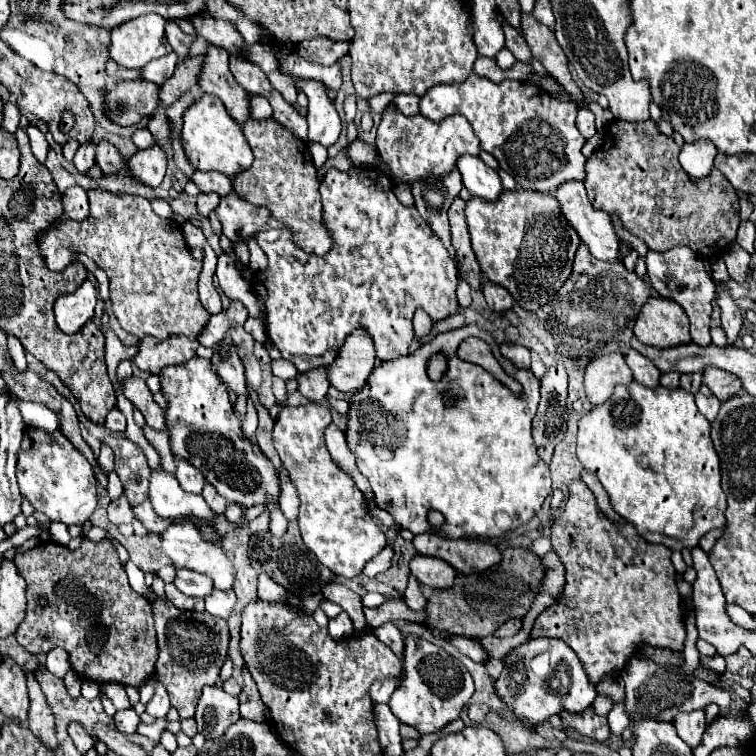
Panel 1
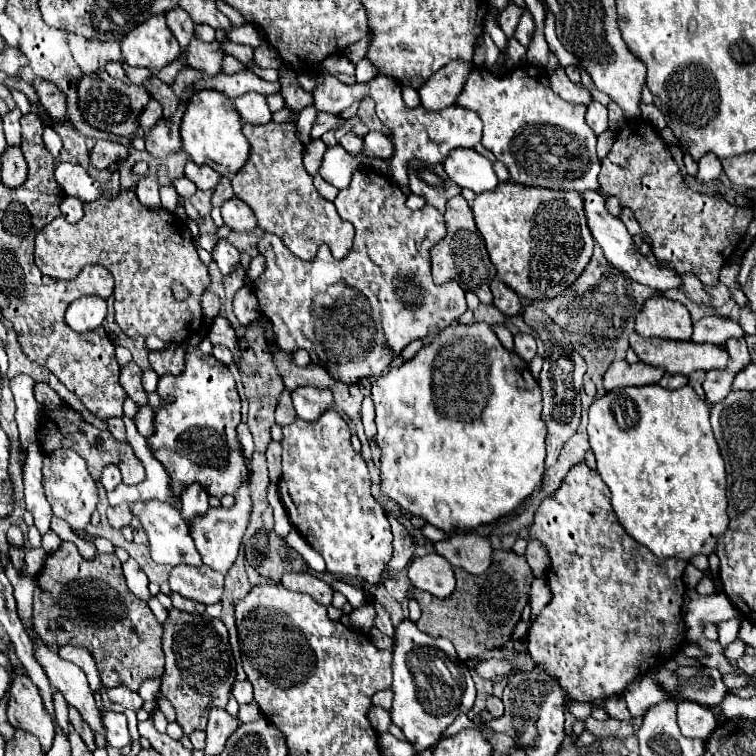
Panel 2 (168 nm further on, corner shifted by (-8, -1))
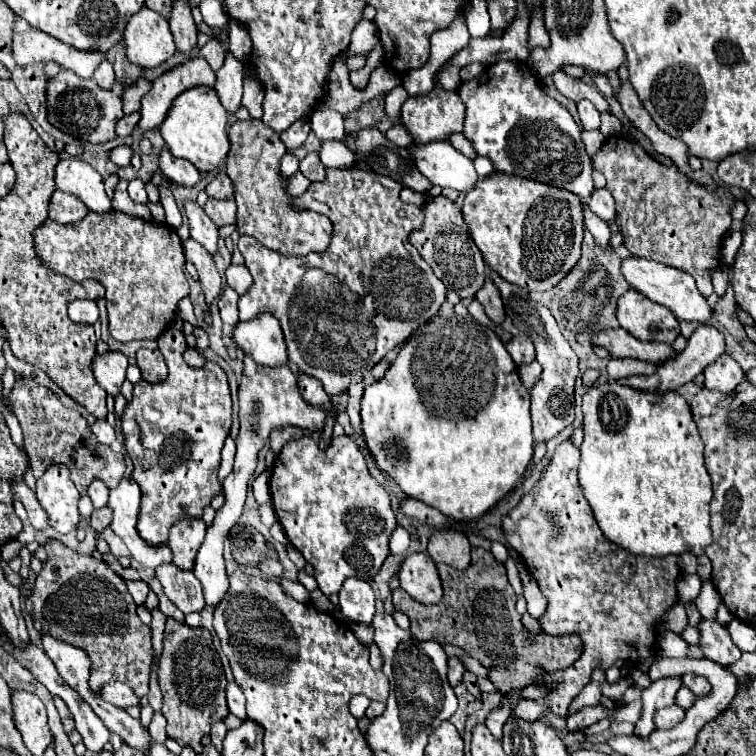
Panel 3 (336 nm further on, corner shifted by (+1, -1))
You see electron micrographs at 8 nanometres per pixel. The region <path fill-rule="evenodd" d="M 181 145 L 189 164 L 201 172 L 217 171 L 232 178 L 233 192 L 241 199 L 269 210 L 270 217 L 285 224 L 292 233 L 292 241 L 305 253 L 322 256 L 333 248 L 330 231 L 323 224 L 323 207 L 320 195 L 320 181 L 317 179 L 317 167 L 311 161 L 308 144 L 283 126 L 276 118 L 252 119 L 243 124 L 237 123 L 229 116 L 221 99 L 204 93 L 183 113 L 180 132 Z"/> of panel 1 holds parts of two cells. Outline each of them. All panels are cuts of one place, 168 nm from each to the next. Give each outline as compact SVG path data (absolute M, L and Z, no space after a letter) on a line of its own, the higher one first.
M204 93L183 113L182 129L180 132L181 145L189 164L201 172L217 171L233 178L244 169L249 169L254 161L252 150L243 136L242 124L229 116L221 99Z
M250 117L241 126L243 136L247 139L254 155L253 164L232 178L233 192L241 199L269 210L270 217L285 224L285 228L292 233L292 241L305 253L322 256L333 248L330 231L323 224L323 207L320 195L320 181L317 179L317 167L311 161L308 144L283 126L276 118L252 119Z

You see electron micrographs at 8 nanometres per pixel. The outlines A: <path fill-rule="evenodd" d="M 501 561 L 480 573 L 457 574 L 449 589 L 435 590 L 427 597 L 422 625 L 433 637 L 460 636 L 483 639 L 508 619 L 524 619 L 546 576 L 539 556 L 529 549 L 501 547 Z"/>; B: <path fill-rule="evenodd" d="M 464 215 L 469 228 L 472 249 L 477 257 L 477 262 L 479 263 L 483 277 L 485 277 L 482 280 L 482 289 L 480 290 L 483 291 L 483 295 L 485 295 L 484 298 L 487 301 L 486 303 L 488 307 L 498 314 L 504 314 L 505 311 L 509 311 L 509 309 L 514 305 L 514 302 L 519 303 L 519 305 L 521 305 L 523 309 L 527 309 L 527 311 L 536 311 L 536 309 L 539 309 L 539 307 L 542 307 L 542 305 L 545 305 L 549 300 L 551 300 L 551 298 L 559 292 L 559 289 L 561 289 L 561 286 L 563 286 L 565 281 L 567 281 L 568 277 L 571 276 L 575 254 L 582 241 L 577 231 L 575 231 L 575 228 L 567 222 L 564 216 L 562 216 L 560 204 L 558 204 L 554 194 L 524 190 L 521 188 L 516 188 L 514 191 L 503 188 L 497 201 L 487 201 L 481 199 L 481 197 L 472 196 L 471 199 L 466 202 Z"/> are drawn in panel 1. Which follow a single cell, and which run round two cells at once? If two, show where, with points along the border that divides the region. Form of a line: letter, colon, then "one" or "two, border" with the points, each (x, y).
A: one
B: two, border (484, 278), (500, 284), (514, 301)

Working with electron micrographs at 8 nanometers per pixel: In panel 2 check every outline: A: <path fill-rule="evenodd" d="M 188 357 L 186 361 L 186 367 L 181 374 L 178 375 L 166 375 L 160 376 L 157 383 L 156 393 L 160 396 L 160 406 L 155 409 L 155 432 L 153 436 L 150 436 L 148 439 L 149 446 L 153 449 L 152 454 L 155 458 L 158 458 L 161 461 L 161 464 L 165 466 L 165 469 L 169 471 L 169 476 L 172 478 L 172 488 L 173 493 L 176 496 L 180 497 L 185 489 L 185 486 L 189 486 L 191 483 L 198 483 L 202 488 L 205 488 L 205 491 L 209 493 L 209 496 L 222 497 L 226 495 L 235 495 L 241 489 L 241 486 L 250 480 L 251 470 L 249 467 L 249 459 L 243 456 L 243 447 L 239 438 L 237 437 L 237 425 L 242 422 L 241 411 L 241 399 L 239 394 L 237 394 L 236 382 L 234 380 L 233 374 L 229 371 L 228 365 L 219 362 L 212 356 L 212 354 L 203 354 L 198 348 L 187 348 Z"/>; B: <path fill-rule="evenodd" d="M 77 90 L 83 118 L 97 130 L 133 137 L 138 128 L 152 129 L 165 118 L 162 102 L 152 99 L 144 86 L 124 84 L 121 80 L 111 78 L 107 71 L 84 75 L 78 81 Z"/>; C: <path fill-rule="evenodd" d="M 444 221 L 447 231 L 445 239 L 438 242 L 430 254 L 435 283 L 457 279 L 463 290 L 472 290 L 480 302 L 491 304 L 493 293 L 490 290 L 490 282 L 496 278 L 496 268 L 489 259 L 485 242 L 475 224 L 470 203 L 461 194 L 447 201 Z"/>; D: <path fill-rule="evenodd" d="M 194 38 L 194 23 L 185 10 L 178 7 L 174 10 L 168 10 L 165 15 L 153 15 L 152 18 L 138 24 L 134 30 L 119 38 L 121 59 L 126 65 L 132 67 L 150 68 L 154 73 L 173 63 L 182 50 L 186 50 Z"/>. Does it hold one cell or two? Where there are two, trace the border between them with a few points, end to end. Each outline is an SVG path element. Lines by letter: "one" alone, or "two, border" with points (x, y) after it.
A: one
B: two, border (152, 99), (139, 114), (140, 127)
C: one
D: two, border (164, 15), (168, 29), (182, 49)

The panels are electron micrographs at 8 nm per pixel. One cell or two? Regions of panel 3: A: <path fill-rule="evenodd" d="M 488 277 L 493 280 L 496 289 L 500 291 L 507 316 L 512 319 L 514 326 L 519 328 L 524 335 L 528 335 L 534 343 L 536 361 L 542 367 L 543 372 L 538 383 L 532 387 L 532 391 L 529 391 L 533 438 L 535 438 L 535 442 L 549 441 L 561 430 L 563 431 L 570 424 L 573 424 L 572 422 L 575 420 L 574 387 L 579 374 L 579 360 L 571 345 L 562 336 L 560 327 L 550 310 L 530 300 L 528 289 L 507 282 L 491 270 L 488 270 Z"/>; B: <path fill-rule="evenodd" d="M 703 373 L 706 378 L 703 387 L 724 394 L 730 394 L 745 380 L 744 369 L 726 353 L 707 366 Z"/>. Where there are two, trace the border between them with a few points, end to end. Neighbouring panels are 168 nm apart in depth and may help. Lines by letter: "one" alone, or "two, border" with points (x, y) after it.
A: one
B: one

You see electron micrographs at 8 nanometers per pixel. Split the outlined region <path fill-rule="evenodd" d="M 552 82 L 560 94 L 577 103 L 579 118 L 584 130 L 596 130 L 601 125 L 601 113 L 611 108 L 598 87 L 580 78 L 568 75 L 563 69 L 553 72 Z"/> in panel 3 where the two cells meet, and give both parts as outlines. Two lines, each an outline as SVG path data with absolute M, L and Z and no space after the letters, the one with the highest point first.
M563 69L553 72L552 82L558 89L560 94L566 96L570 100L578 103L580 100L588 100L592 102L598 112L609 112L611 108L606 101L606 97L602 95L598 87L588 82L583 82L580 78L568 75Z
M584 99L577 103L579 118L582 121L584 130L596 130L601 125L601 113L596 110L592 102Z

